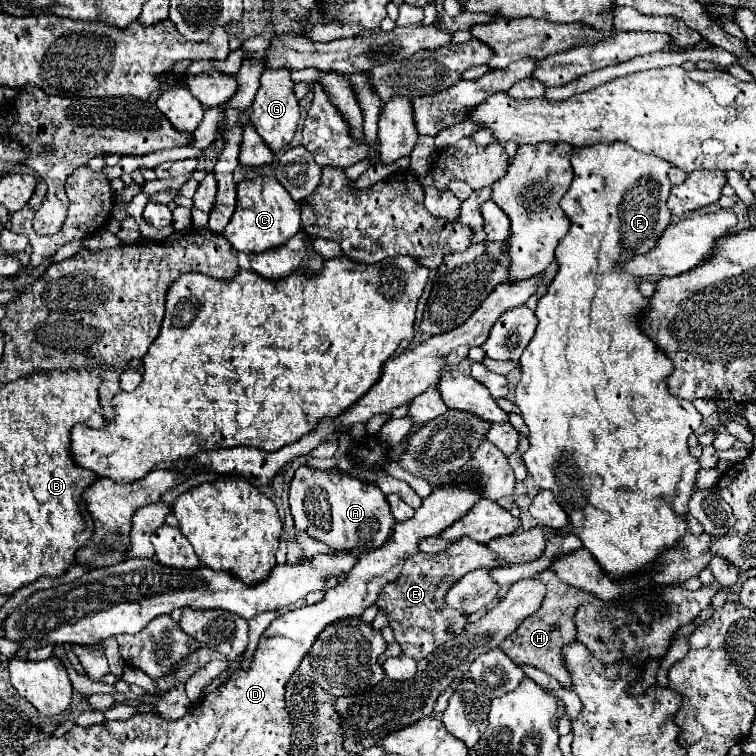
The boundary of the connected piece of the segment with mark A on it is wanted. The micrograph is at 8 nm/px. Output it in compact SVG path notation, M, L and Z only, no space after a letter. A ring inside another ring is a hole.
M301 464L295 470L289 488L289 504L295 520L297 532L307 532L315 540L327 544L331 550L373 546L379 548L389 534L393 532L395 518L391 516L385 494L379 486L359 482L343 472L315 470L307 464ZM313 472L333 474L333 476L313 476Z

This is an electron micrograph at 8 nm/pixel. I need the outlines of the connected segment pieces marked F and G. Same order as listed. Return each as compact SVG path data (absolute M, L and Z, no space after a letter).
M623 142L597 144L597 146L589 146L589 148L575 148L573 156L571 156L571 164L573 164L573 170L575 170L575 178L573 178L573 184L571 184L569 192L561 200L561 208L569 216L571 228L555 250L555 258L559 262L559 272L557 272L555 280L549 284L547 294L537 304L535 316L539 318L539 324L537 324L535 336L531 338L529 346L525 348L525 352L521 356L521 380L515 386L515 404L519 406L521 416L527 424L527 428L529 428L529 444L531 446L523 454L523 462L529 470L529 474L533 476L535 484L543 490L553 492L557 504L565 510L565 514L569 518L571 532L581 538L583 546L591 552L591 556L597 560L597 564L605 570L609 580L623 582L631 576L639 576L639 572L643 574L645 568L655 562L655 558L659 558L663 552L675 548L677 540L683 538L685 532L687 532L687 520L685 520L685 514L689 512L687 502L691 500L691 496L695 492L697 472L701 468L699 460L689 454L687 438L699 428L703 416L695 410L695 406L691 402L681 400L681 398L667 392L665 378L669 376L673 364L655 346L655 342L649 340L641 332L641 328L637 326L637 318L649 306L649 300L645 296L641 296L641 292L637 290L637 280L631 274L623 274L623 272L619 272L619 268L615 268L615 262L623 262L623 260L629 260L631 256L635 256L639 252L651 250L655 246L657 236L661 236L663 228L667 228L667 224L671 222L671 214L665 206L669 190L671 190L671 182L667 178L667 172L671 168L671 164L667 164L665 160L659 160L657 156L641 154L641 152L633 150L629 144L623 144Z
M267 68L261 74L261 88L255 96L255 102L251 106L253 114L251 114L251 122L255 126L255 130L259 132L259 136L267 142L267 146L273 152L279 152L283 146L287 146L293 140L293 134L297 130L297 122L299 122L299 100L295 98L293 92L293 80L291 80L291 68Z

